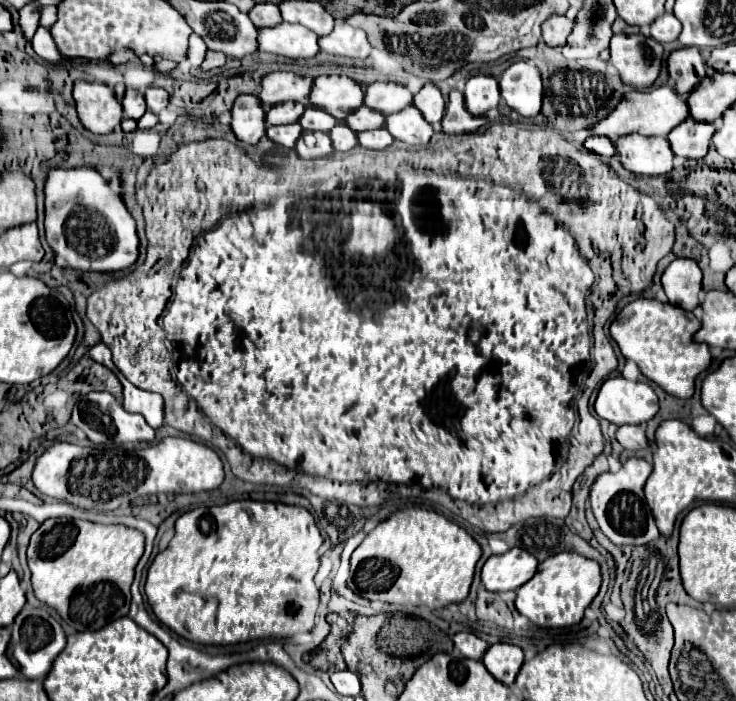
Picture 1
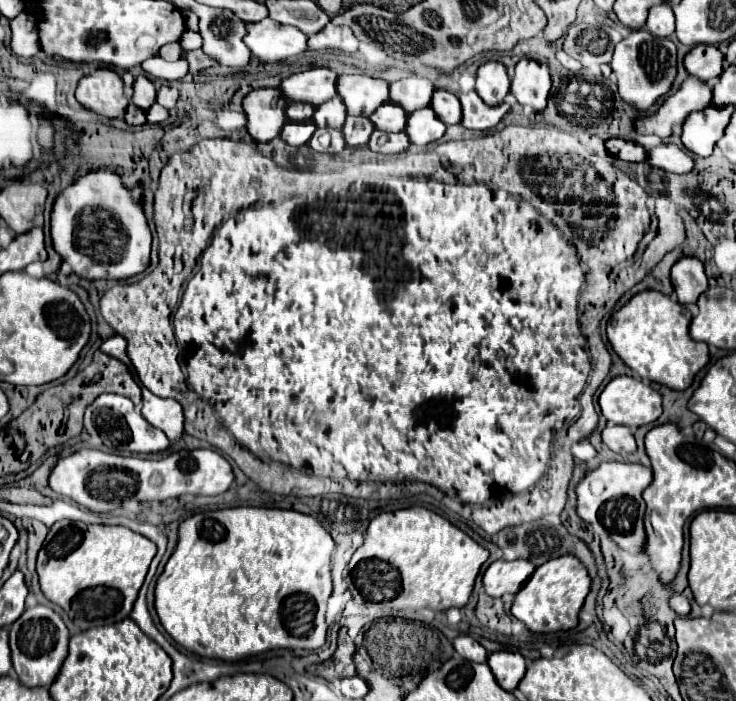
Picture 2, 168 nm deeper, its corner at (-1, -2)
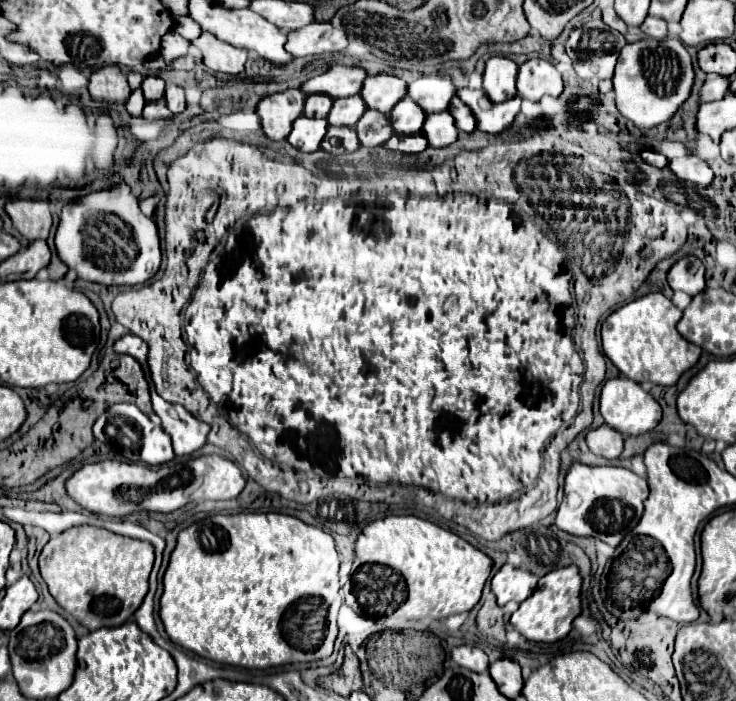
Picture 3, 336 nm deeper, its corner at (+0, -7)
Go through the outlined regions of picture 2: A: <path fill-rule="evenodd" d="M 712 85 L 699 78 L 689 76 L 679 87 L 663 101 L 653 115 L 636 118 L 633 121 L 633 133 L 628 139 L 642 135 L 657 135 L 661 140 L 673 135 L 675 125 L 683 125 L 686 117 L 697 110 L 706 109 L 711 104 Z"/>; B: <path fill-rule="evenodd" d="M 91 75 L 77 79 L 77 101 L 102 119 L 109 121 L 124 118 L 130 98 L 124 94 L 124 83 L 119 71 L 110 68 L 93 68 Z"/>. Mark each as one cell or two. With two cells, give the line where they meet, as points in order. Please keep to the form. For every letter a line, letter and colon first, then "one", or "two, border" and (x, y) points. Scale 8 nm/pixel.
A: one
B: one

